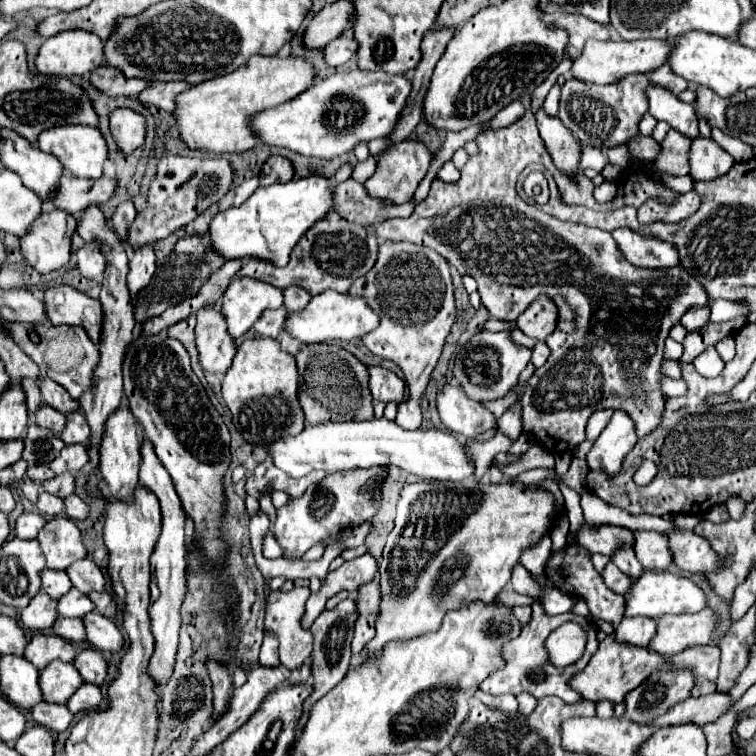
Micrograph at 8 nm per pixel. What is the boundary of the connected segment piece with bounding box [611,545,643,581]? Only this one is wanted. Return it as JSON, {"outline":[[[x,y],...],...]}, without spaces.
{"outline":[[[629,545],[619,547],[619,549],[611,555],[611,561],[613,561],[623,573],[627,573],[627,575],[631,577],[631,581],[635,581],[635,577],[641,577],[641,573],[643,573],[643,567],[641,567],[639,561],[635,559],[635,553],[633,553],[633,549],[631,549]]]}

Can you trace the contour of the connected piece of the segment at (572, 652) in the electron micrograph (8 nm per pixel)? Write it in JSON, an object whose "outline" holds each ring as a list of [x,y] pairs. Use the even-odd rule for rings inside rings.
{"outline":[[[565,623],[553,631],[553,637],[547,639],[547,651],[551,663],[557,667],[567,667],[575,663],[587,645],[587,633],[577,623]]]}

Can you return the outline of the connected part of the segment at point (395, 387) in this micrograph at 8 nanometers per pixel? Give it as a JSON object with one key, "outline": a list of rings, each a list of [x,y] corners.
{"outline":[[[367,367],[369,369],[369,385],[371,385],[371,395],[375,401],[383,403],[401,403],[405,397],[405,383],[393,373],[383,367]]]}

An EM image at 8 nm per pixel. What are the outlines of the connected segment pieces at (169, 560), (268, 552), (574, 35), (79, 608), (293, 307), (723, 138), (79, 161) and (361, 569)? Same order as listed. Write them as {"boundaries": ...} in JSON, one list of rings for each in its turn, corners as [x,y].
{"boundaries":[[[[143,437],[143,443],[141,443],[141,471],[139,471],[139,483],[145,485],[147,489],[151,489],[159,503],[161,503],[161,513],[163,513],[163,529],[161,529],[161,537],[153,549],[153,555],[151,555],[151,601],[149,601],[149,617],[151,617],[151,633],[155,637],[155,651],[151,655],[151,661],[149,661],[149,677],[159,685],[159,687],[165,687],[167,681],[171,679],[173,675],[173,665],[175,665],[175,655],[177,655],[177,643],[179,643],[179,627],[181,627],[181,603],[183,603],[183,597],[185,597],[185,517],[183,517],[183,507],[179,505],[179,497],[175,493],[175,487],[173,487],[173,481],[171,481],[171,475],[167,473],[167,469],[163,469],[163,463],[159,461],[159,457],[155,455],[153,451],[153,445],[151,441],[145,441]]],[[[267,533],[267,535],[263,537],[263,557],[267,557],[267,559],[283,557],[283,549],[281,549],[279,543],[275,541],[273,533]]],[[[559,13],[551,19],[549,23],[553,29],[565,29],[567,35],[569,35],[569,41],[565,45],[565,55],[575,59],[585,41],[587,39],[601,39],[601,41],[607,41],[609,39],[609,31],[605,25],[599,25],[587,17],[581,17],[581,15],[567,15],[567,13]]],[[[71,589],[67,595],[63,595],[57,603],[59,615],[63,617],[85,617],[87,613],[91,613],[95,609],[95,605],[91,603],[91,599],[83,593],[79,593],[77,589]]],[[[297,285],[287,287],[283,291],[283,295],[285,295],[285,309],[289,313],[299,311],[299,309],[305,309],[305,305],[311,301],[311,295],[303,287],[297,287]]],[[[711,129],[711,137],[727,151],[735,157],[735,161],[749,161],[753,157],[753,151],[747,143],[743,143],[741,139],[735,139],[735,137],[729,137],[725,135],[723,131],[719,129]]],[[[59,125],[59,127],[51,127],[51,129],[45,129],[39,135],[37,145],[39,145],[41,151],[55,155],[61,161],[63,169],[67,169],[75,177],[97,179],[103,173],[103,161],[107,159],[107,145],[105,145],[105,139],[101,137],[97,127],[91,127],[91,125]]],[[[365,553],[353,561],[345,561],[339,569],[327,573],[327,579],[323,581],[321,589],[317,593],[311,593],[311,597],[307,599],[307,611],[303,617],[303,627],[309,629],[313,619],[325,609],[325,603],[337,595],[339,591],[347,589],[347,591],[357,591],[359,587],[363,587],[365,583],[373,581],[377,575],[377,559],[371,553]]]]}

